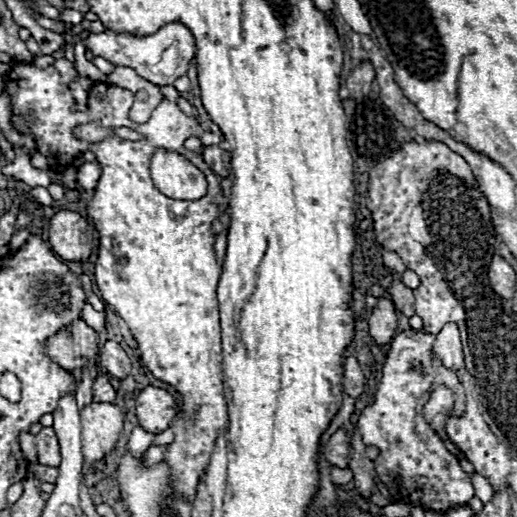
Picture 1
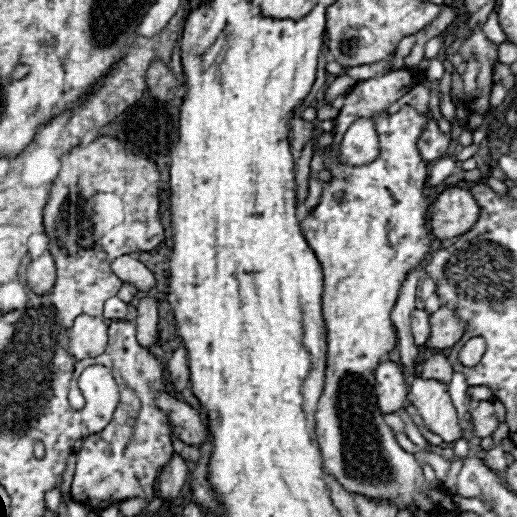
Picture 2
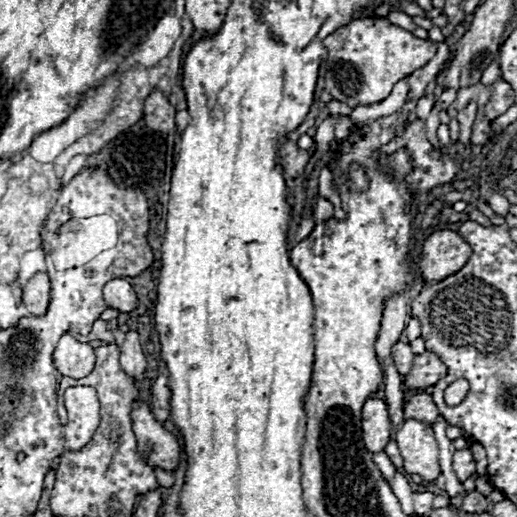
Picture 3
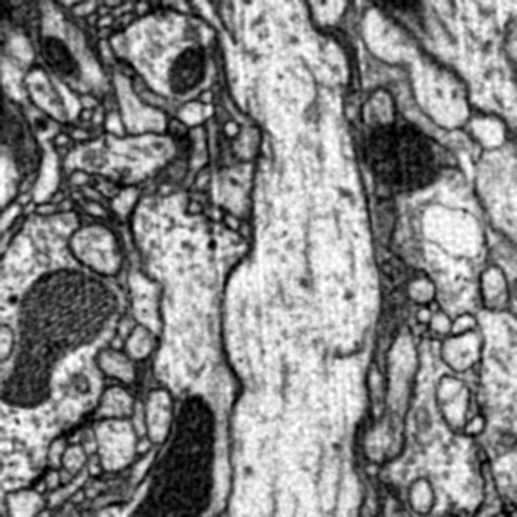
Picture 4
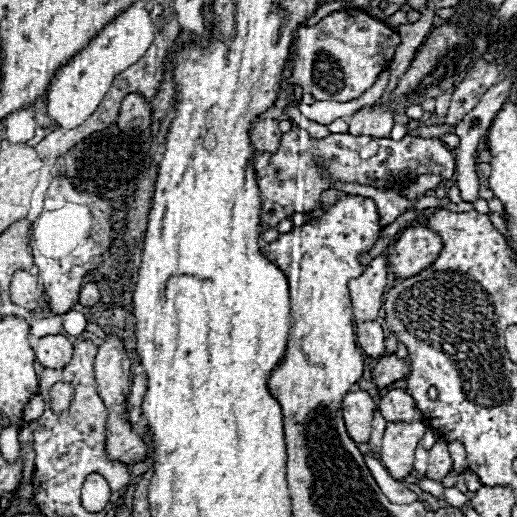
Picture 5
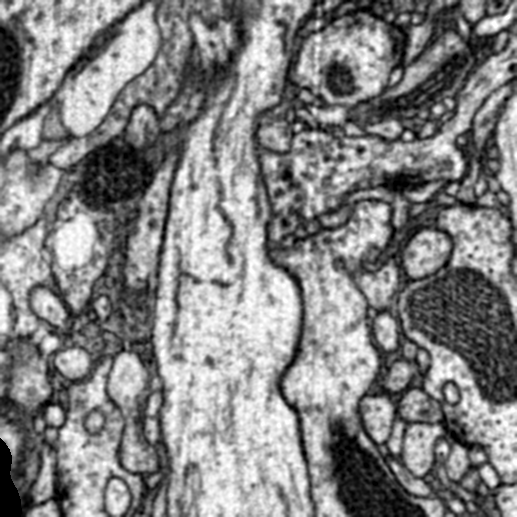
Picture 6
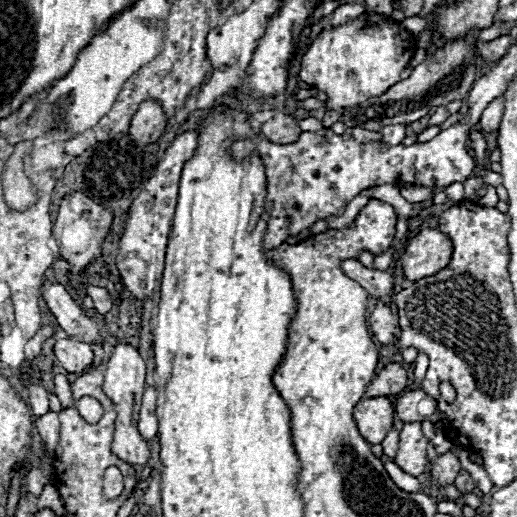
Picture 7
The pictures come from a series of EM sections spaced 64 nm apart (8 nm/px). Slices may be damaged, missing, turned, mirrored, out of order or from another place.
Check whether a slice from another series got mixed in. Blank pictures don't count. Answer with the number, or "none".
none

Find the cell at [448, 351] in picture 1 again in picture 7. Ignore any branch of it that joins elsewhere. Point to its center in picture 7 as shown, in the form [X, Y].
[75, 356]

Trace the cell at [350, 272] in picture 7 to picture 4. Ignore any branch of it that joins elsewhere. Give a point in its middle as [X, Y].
[144, 293]

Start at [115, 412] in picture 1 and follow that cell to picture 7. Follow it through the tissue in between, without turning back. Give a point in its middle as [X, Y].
[412, 457]

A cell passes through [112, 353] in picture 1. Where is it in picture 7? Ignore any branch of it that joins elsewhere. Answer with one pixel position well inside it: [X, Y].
[382, 321]

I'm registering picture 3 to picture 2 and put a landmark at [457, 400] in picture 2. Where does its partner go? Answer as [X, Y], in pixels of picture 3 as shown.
[441, 438]

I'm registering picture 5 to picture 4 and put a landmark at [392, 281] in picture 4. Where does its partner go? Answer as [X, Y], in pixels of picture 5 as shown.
[124, 281]

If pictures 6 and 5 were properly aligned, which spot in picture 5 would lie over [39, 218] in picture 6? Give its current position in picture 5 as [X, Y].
[24, 208]

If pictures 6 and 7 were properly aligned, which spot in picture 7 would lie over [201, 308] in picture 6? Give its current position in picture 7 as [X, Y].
[204, 300]

